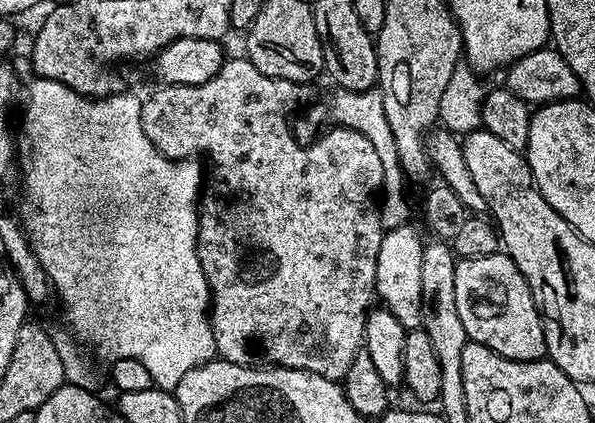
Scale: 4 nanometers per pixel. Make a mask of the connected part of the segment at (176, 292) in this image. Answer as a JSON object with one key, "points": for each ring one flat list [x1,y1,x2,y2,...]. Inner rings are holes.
{"points":[[85,98,81,102,27,102,24,109,24,142,28,145,28,159,24,166,24,203,20,206,19,221,33,253,40,261,47,281,56,289,64,314,72,325,72,330,84,342,97,346,104,354,112,354,113,359,129,358,150,372,153,386,162,390,175,391,178,380,194,368,213,361,217,357,216,341,210,321,210,295,208,281,202,272,202,264,196,251,196,224,198,221,198,199,202,193,201,163,191,158,167,158,142,132,140,119,141,99,133,102,111,102,106,98]]}

